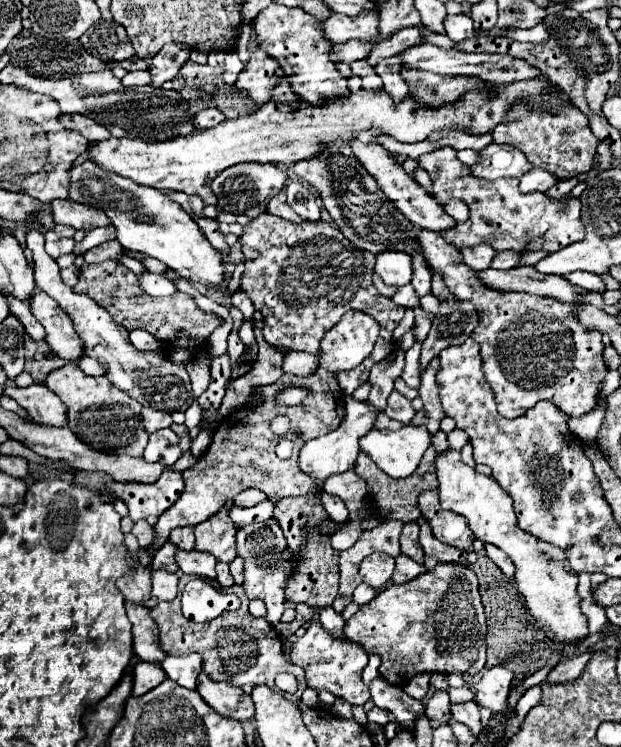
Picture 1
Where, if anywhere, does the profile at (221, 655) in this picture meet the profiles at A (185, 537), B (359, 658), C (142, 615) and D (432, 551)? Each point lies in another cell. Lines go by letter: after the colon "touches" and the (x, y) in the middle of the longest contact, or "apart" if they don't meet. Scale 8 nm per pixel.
A: apart
B: touches (302, 669)
C: touches (158, 633)
D: apart

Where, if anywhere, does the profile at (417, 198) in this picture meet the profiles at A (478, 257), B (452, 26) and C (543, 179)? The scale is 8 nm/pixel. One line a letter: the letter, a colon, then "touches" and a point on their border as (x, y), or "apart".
A: apart
B: apart
C: apart

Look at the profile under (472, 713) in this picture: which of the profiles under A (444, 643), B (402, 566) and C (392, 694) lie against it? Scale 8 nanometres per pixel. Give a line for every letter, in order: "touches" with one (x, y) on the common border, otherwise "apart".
A: apart
B: apart
C: apart

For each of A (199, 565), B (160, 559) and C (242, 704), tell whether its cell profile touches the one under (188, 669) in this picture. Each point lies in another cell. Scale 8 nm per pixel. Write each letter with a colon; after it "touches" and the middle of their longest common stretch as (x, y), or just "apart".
A: apart
B: apart
C: touches (197, 679)

